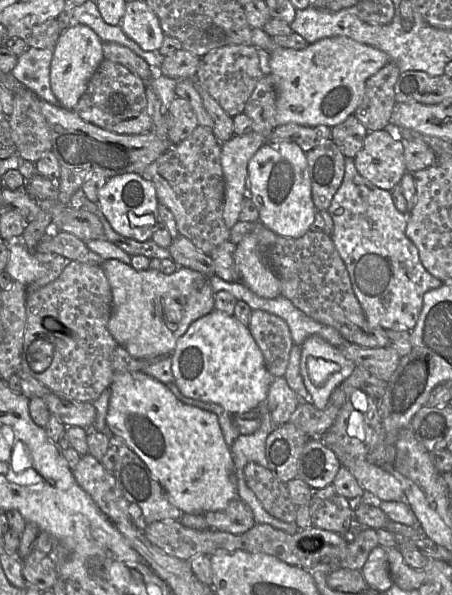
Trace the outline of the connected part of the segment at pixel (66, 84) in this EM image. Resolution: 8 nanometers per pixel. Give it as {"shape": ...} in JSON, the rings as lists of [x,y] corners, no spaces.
{"shape":[[[73,25],[60,35],[54,49],[50,67],[51,89],[61,106],[72,110],[84,94],[87,84],[104,60],[103,41],[88,26]]]}

